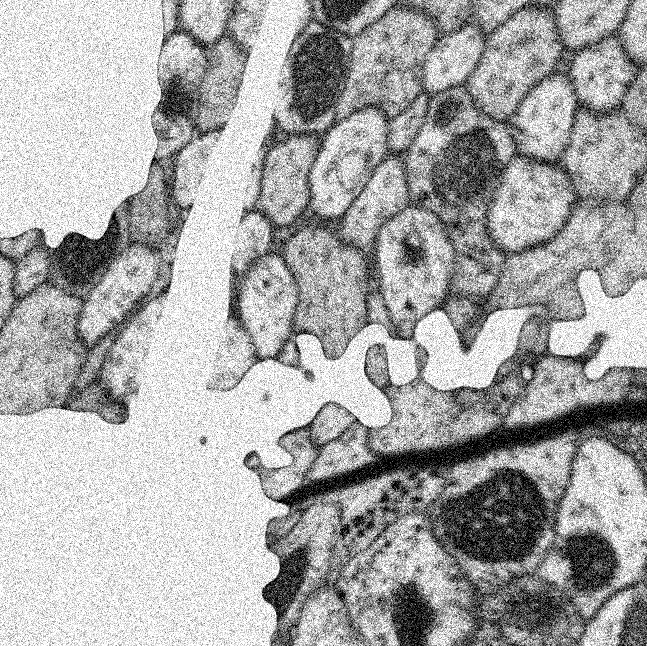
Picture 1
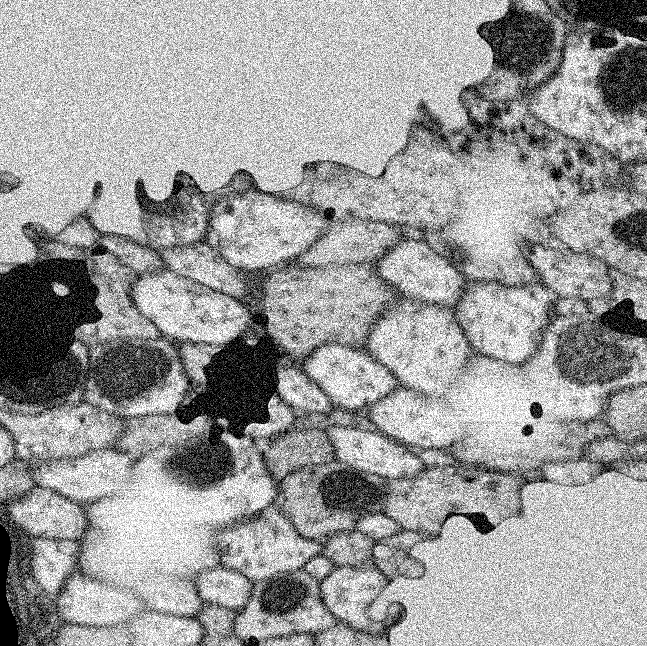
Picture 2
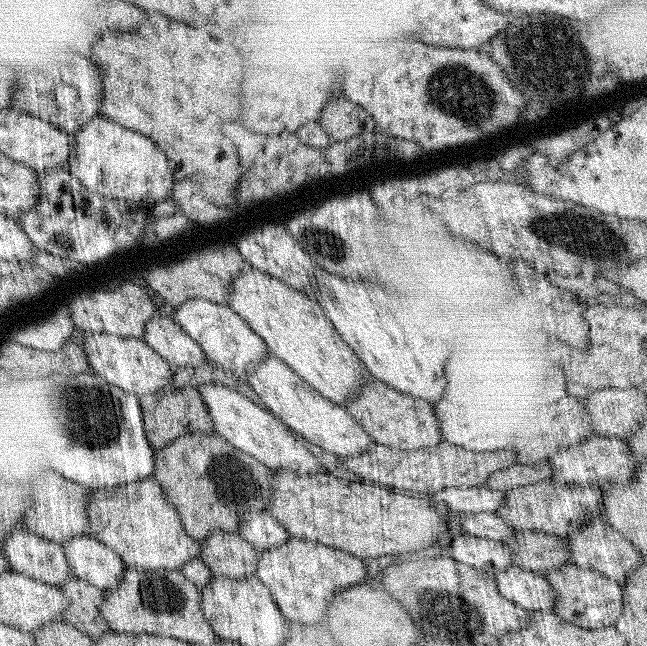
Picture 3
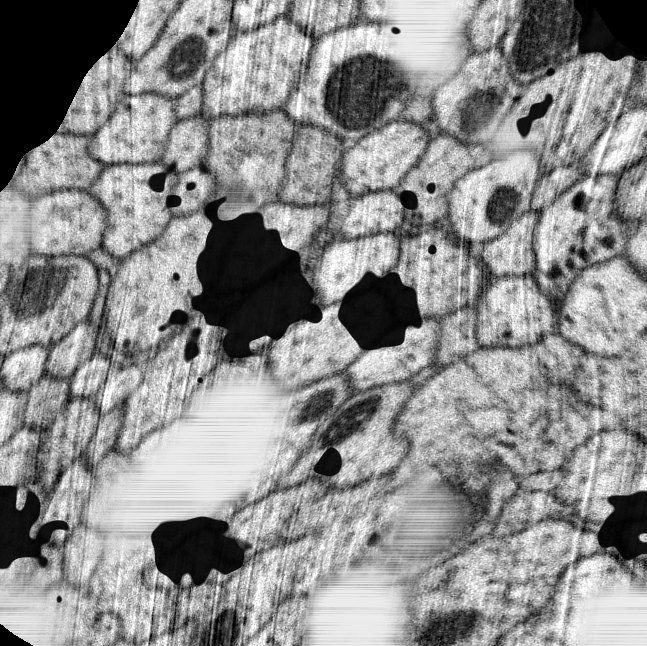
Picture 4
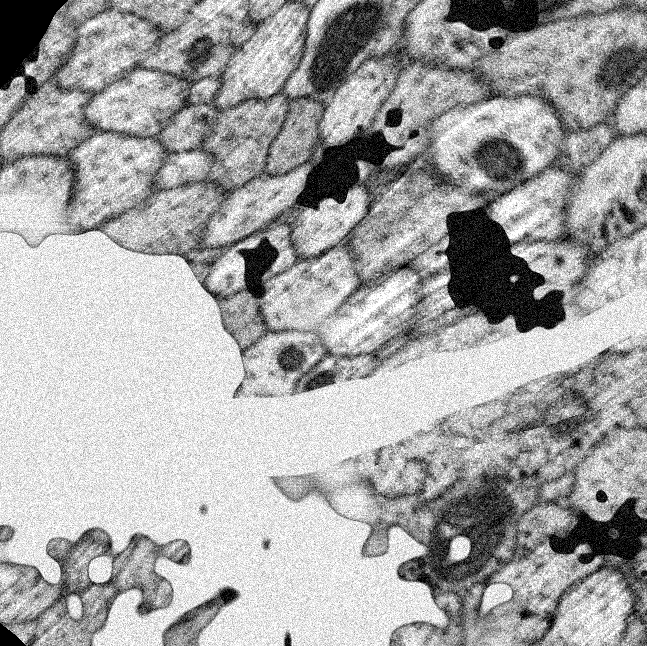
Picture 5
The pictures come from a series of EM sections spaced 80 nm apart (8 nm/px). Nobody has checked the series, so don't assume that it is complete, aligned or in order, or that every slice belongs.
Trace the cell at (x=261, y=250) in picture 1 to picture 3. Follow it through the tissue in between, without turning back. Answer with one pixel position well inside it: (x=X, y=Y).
(x=168, y=339)

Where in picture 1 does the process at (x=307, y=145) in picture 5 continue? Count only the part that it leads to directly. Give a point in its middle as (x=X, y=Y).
(x=149, y=196)

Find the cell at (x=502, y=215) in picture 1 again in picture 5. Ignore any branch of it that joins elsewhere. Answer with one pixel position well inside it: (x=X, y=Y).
(x=634, y=275)

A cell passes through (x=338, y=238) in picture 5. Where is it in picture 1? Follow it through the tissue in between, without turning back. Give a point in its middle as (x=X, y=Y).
(x=268, y=301)

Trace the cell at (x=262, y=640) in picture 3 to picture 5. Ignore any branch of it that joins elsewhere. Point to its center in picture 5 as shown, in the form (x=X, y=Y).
(x=142, y=103)

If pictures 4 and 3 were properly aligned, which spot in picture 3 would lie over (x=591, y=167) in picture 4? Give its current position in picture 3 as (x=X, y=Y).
(x=10, y=237)

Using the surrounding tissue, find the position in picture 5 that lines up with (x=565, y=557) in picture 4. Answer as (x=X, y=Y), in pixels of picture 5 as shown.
(x=563, y=582)

